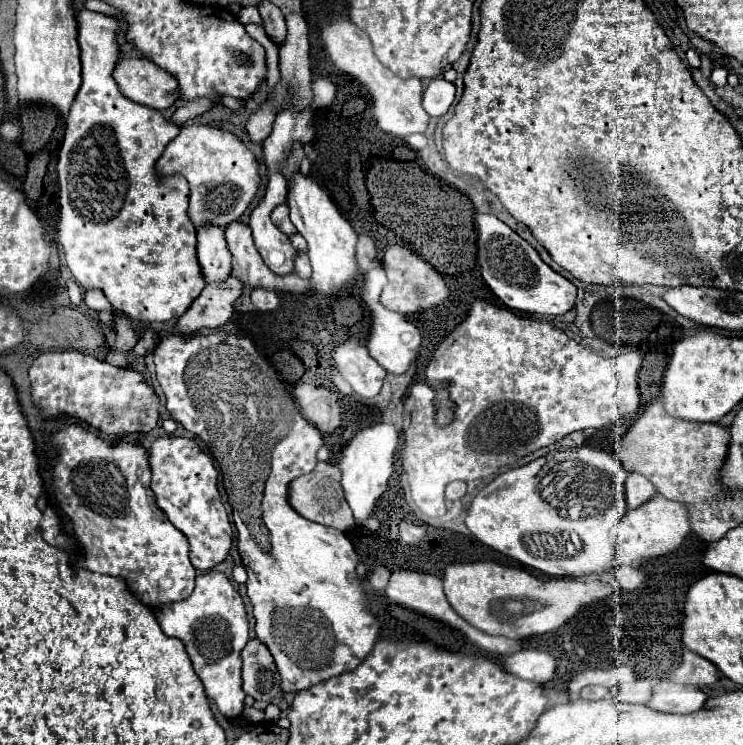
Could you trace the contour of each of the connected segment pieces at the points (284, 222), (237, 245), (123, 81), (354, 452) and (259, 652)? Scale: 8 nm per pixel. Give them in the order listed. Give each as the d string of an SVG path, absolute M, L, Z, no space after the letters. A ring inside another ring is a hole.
M281 203L273 209L271 213L271 221L285 233L285 235L293 235L295 227L289 227L289 211L287 211L287 203Z
M241 221L231 223L225 231L225 237L227 237L229 251L233 255L233 275L237 275L245 285L267 287L267 289L289 291L289 293L305 293L309 289L309 281L303 281L295 273L277 277L265 267L263 259L259 257L253 245L251 229L245 223Z
M123 59L113 77L125 97L153 109L167 109L181 99L177 79L149 59Z
M377 423L359 431L343 451L339 461L341 487L357 523L369 519L375 501L387 491L387 481L393 475L393 455L399 445L399 433L391 423Z
M251 639L243 649L243 691L251 695L255 701L273 701L279 691L279 673L273 663L273 657L269 649L257 641Z

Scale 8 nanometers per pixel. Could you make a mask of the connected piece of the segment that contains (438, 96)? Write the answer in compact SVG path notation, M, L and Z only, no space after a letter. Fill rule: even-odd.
M443 77L431 79L431 83L423 91L423 107L431 117L445 115L453 103L453 99L455 99L455 87L453 87L453 83L445 81Z

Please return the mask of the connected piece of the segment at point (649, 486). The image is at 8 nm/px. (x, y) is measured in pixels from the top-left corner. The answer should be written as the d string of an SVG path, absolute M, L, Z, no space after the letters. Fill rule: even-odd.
M629 473L627 475L627 479L625 479L625 501L627 501L627 509L635 509L635 507L643 505L655 493L657 493L657 489L653 487L653 483L647 477L643 477L639 473Z

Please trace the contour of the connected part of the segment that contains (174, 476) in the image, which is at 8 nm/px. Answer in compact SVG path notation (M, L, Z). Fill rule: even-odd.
M159 437L153 441L147 453L149 453L149 467L151 467L151 491L155 493L157 507L167 515L173 527L177 527L187 537L189 559L193 567L201 571L215 567L227 557L233 545L233 539L231 539L233 529L231 529L227 511L221 503L221 495L217 491L217 469L213 461L201 451L201 447L193 439L187 439L187 437Z

